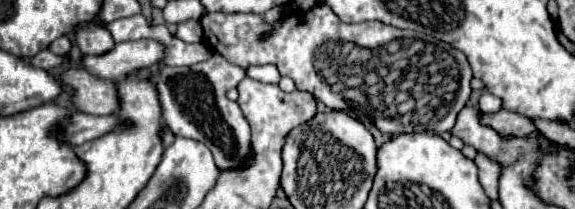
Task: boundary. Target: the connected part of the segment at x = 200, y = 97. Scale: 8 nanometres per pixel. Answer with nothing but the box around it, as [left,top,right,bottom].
[155,55,249,169]

